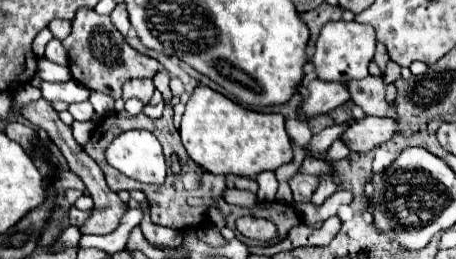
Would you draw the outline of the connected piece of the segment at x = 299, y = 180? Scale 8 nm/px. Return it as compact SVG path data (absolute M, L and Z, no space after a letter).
M294 175L290 181L288 181L292 193L294 193L294 201L310 201L316 185L318 185L318 177L314 175Z

